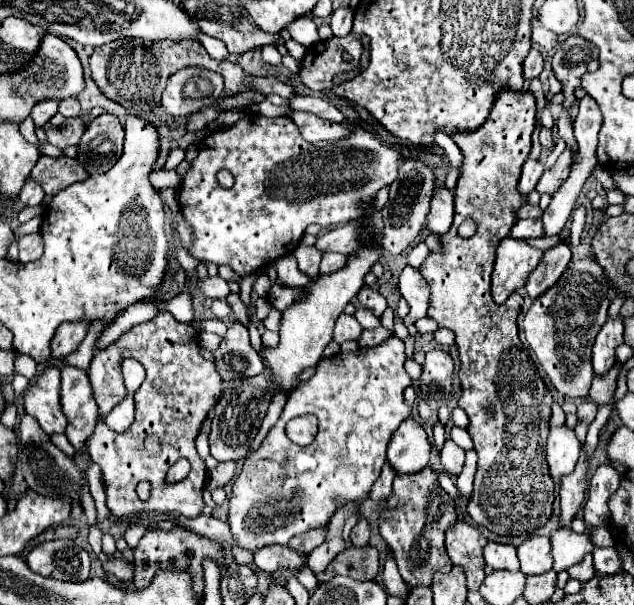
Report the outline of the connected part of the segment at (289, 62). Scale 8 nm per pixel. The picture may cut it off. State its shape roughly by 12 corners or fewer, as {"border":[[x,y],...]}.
{"border":[[285,45],[277,48],[282,64],[291,72],[300,70],[300,63],[289,55]]}

